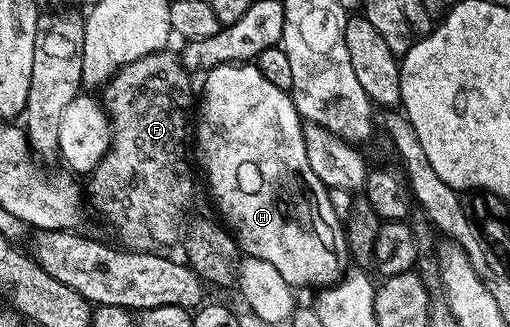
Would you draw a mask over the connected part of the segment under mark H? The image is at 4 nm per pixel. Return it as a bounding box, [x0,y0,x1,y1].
[194,63,350,289]

